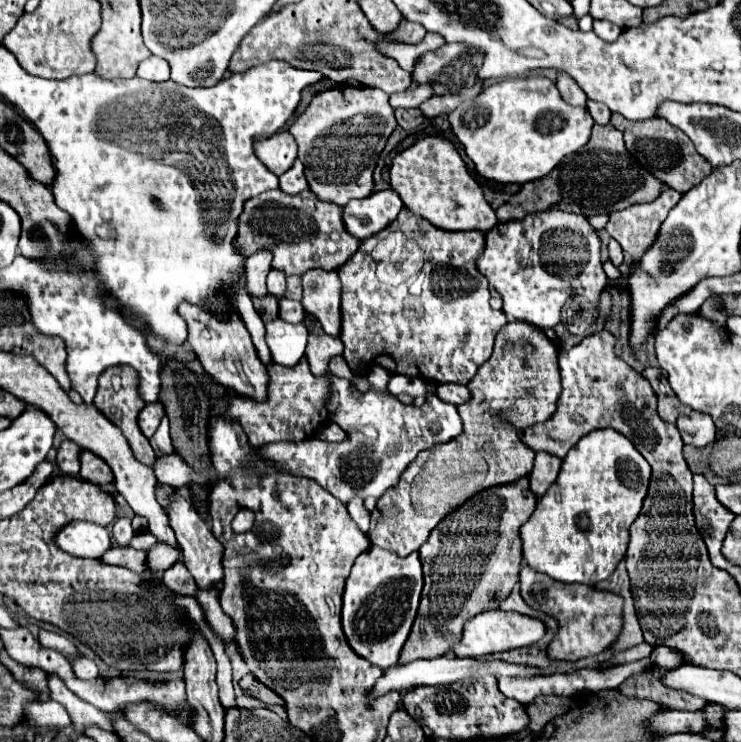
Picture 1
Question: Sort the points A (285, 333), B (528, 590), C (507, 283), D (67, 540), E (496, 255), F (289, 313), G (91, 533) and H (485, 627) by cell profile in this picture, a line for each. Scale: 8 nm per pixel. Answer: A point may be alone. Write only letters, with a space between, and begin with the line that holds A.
A
B
C E
D G
F
H

